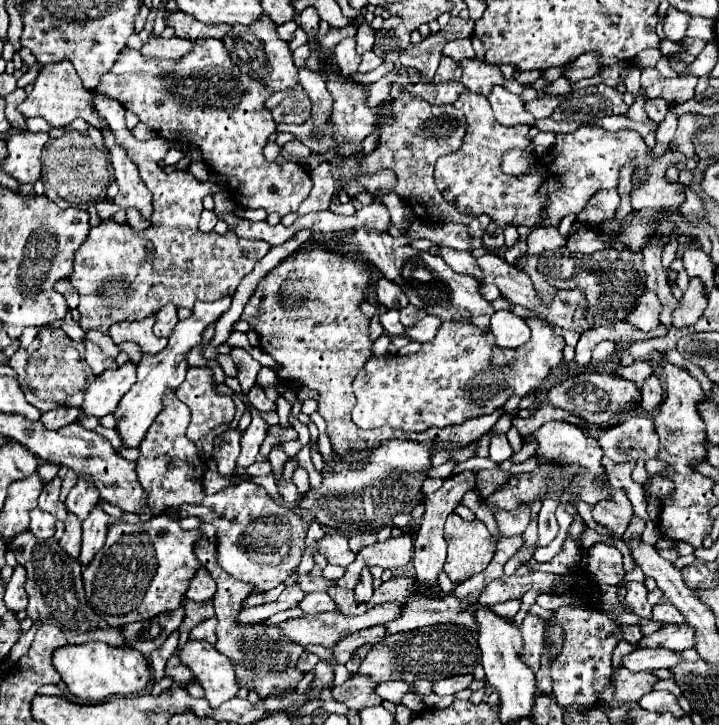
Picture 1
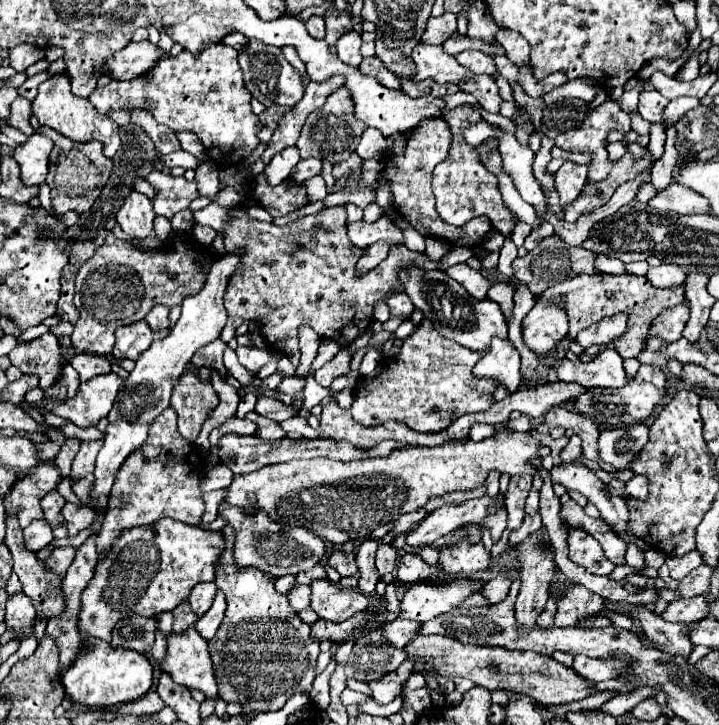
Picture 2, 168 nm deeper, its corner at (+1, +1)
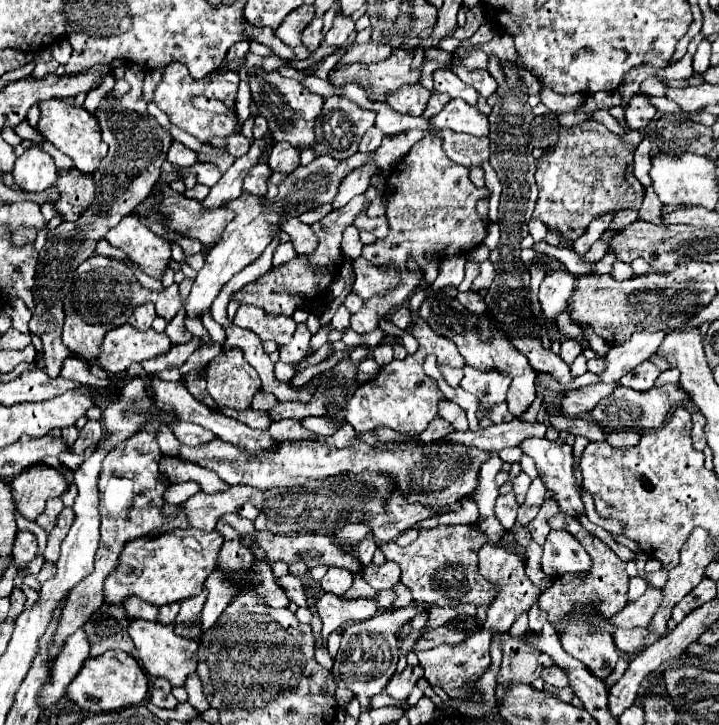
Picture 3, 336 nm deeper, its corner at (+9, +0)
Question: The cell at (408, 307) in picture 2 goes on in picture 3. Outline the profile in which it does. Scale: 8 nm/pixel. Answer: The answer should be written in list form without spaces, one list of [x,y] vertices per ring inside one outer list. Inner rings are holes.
[[[402,305],[402,307],[396,307],[394,309],[394,313],[388,317],[398,329],[408,329],[410,327],[410,323],[412,323],[412,315],[410,315],[410,311],[408,311],[408,307],[406,305]]]

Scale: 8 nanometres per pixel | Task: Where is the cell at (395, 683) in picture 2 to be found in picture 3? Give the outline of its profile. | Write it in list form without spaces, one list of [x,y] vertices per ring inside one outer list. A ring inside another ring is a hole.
[[[406,667],[402,673],[394,673],[390,677],[390,681],[386,685],[386,693],[392,699],[404,701],[420,677],[422,677],[422,667]]]

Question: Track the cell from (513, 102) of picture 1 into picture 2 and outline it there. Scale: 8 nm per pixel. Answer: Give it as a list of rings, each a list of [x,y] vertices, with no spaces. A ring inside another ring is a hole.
[[[474,74],[474,78],[470,78],[470,82],[458,82],[462,92],[470,92],[478,98],[480,106],[488,112],[498,112],[502,98],[498,94],[498,86],[494,82],[492,76],[488,74]]]

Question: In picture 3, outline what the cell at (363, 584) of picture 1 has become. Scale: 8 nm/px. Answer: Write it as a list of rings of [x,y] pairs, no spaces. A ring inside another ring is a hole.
[[[368,535],[364,541],[358,543],[358,559],[362,565],[370,565],[372,563],[372,555],[376,551],[376,543],[374,543],[374,537]]]

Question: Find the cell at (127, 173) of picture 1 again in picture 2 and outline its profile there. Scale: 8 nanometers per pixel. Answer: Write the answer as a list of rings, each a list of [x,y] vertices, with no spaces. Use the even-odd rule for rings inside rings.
[[[130,192],[130,196],[126,198],[124,206],[116,216],[116,222],[126,234],[144,240],[144,238],[156,238],[156,232],[152,228],[154,216],[156,214],[152,210],[152,202],[140,192]]]

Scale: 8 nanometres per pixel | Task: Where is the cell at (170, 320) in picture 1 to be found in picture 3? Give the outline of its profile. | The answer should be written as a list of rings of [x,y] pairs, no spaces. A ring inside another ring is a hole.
[[[144,303],[142,307],[136,307],[134,315],[130,317],[130,325],[134,325],[140,331],[146,331],[152,327],[152,321],[156,319],[156,311],[154,311],[154,303]]]

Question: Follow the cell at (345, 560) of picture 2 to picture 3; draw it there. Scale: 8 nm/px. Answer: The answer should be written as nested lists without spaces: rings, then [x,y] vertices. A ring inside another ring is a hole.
[[[330,567],[320,581],[320,587],[334,595],[344,595],[352,587],[352,573],[340,567]]]

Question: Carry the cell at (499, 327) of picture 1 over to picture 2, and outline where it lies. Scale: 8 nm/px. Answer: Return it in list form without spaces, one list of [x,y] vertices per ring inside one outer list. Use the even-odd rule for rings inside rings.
[[[492,338],[492,348],[474,366],[476,378],[490,378],[510,394],[520,388],[520,354],[508,338]]]

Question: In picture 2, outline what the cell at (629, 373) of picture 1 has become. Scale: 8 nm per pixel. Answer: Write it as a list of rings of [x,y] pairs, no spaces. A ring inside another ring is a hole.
[[[602,350],[594,362],[562,360],[558,376],[564,382],[578,382],[588,388],[610,388],[628,382],[622,368],[622,358],[614,350]]]

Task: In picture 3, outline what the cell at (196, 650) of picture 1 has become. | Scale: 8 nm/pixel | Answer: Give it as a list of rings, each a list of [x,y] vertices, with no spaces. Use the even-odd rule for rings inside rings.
[[[136,619],[130,625],[130,637],[132,637],[134,645],[136,645],[138,659],[140,659],[142,667],[148,671],[148,675],[162,677],[170,685],[174,685],[174,687],[180,685],[182,687],[186,683],[188,675],[196,671],[196,663],[198,663],[198,659],[196,659],[198,641],[176,635],[172,625],[162,625],[162,623],[156,623],[156,621]]]

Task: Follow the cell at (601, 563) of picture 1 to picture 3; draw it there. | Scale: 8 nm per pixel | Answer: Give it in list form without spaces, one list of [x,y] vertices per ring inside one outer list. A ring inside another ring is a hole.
[[[554,529],[548,533],[542,555],[542,571],[558,577],[576,571],[588,571],[592,567],[592,559],[582,543],[568,531]]]

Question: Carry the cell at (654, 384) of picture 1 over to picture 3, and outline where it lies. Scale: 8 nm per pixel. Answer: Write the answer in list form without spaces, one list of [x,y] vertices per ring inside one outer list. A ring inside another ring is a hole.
[[[644,361],[638,367],[634,367],[634,371],[630,371],[626,377],[622,377],[620,385],[636,389],[636,391],[646,391],[654,385],[658,375],[660,375],[660,371],[656,369],[656,365],[652,365],[650,361]]]

